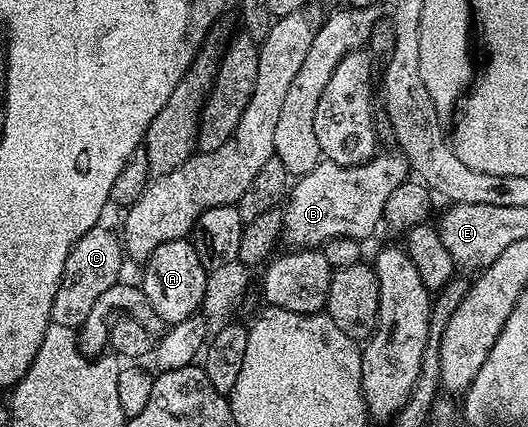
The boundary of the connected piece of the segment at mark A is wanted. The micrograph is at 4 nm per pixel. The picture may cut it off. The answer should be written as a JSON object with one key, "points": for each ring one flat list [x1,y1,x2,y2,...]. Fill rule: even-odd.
{"points":[[187,238,157,244,142,270,141,285,145,296,149,296,149,304,153,304,153,309,163,322,180,322,202,307,208,270,201,264,201,256,197,256,195,245]]}

